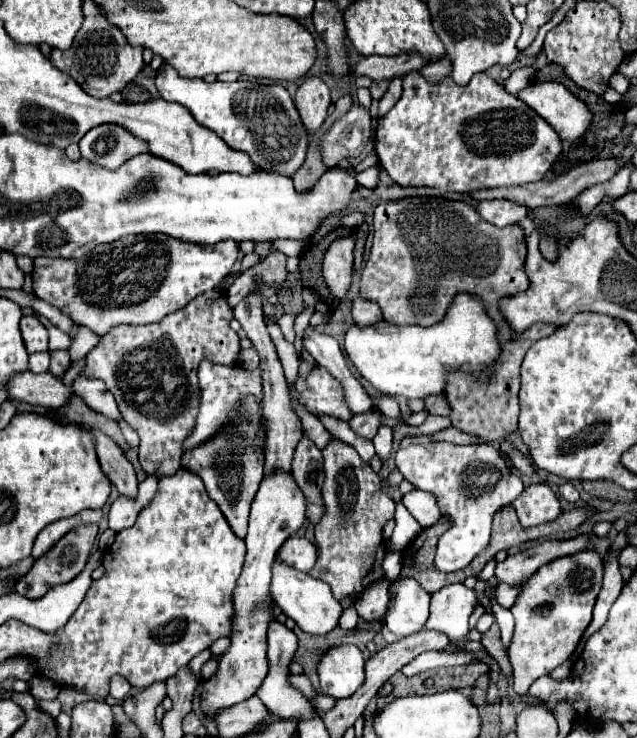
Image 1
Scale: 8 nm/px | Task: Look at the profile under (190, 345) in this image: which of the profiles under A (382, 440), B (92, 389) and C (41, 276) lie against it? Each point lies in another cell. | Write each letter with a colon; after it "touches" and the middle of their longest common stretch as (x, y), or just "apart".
A: apart
B: touches (107, 388)
C: touches (164, 316)

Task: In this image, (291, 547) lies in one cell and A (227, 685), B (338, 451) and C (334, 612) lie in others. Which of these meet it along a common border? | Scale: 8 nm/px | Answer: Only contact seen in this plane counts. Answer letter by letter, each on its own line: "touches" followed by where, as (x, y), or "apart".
A: touches (282, 545)
B: touches (316, 558)
C: touches (291, 566)

